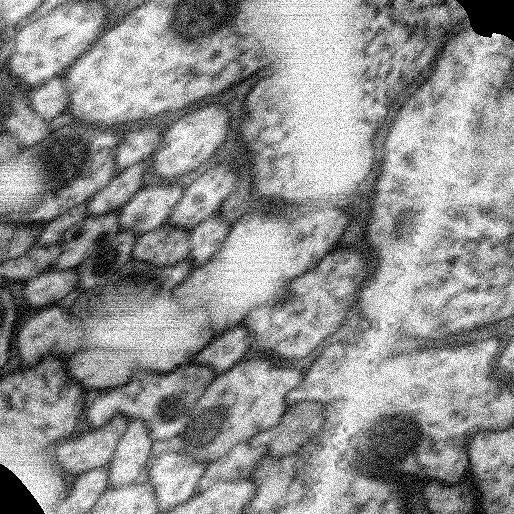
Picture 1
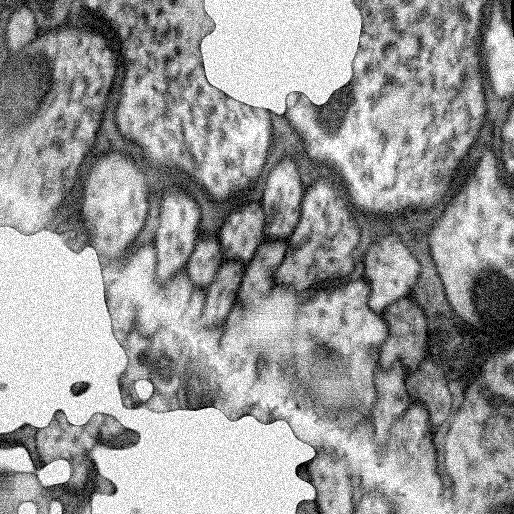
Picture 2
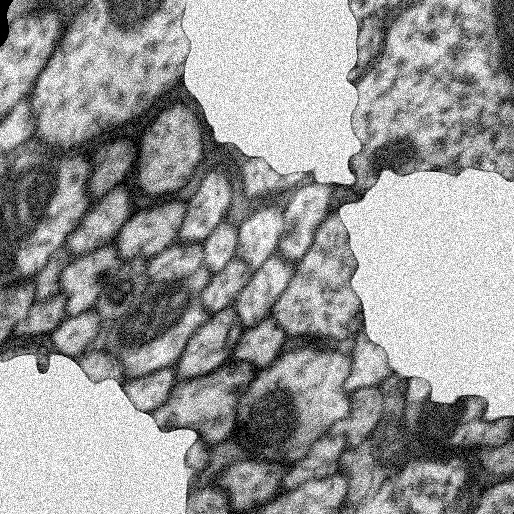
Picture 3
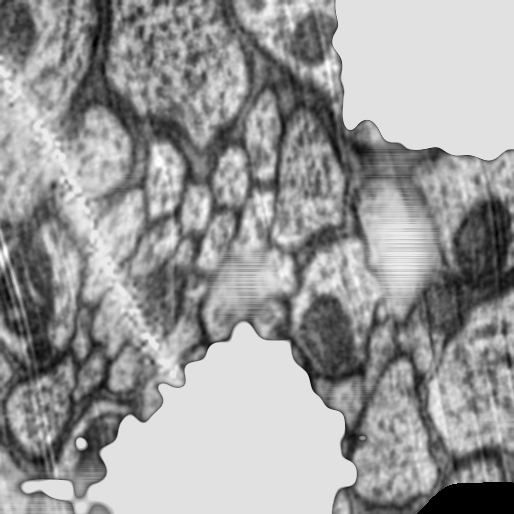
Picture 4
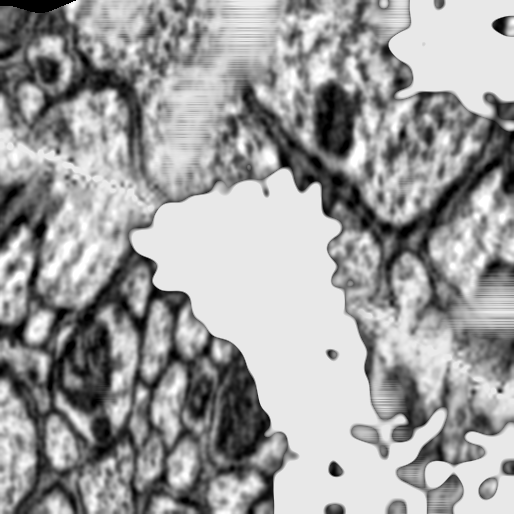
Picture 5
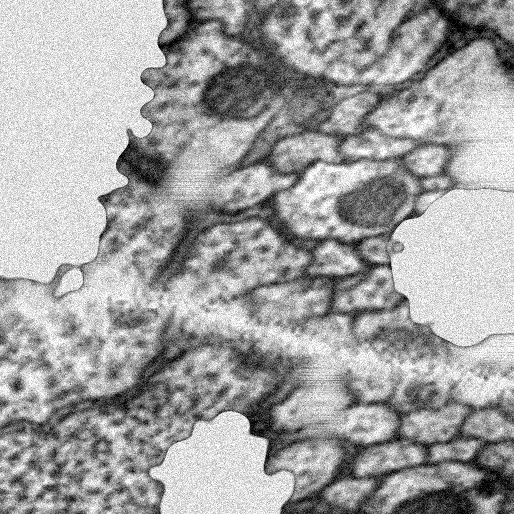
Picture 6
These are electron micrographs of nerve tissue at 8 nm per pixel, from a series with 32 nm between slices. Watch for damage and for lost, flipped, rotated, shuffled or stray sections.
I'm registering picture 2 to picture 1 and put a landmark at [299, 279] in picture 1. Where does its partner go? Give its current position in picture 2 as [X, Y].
[298, 230]

